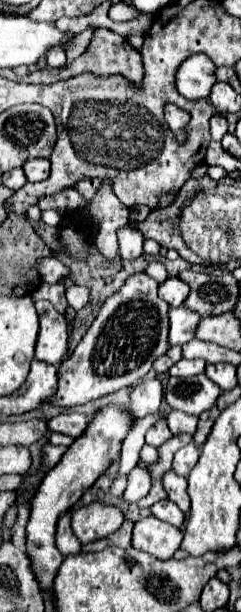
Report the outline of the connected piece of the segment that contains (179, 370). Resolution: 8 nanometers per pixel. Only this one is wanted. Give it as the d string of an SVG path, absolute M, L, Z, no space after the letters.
M182 358L168 372L170 372L170 376L182 376L182 378L186 378L186 376L204 374L204 368L206 368L206 362L202 362L202 360L186 360L186 358Z

